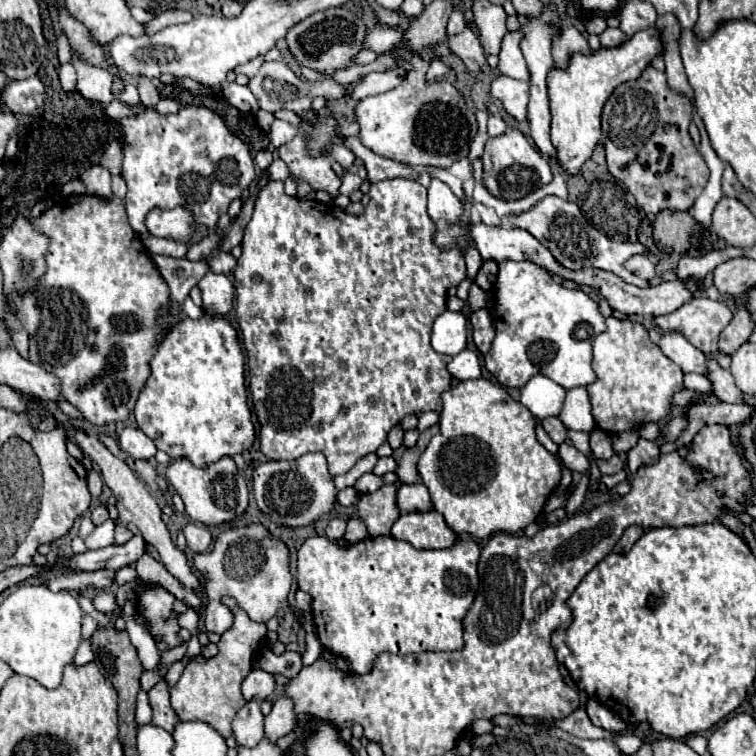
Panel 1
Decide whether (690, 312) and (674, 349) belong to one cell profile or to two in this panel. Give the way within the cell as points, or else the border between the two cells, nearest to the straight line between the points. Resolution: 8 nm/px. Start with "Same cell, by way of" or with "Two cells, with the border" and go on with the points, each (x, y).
Two cells, with the border (652, 329), (658, 327), (661, 328), (664, 332), (680, 333), (681, 335), (685, 336), (685, 339), (689, 341), (691, 345), (698, 347), (707, 355)

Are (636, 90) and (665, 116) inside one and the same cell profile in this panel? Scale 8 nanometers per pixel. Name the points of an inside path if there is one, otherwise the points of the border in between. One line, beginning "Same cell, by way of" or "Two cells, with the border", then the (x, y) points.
Same cell, by way of (660, 118)

